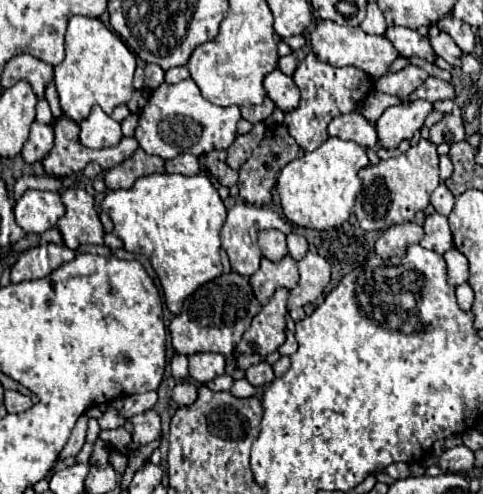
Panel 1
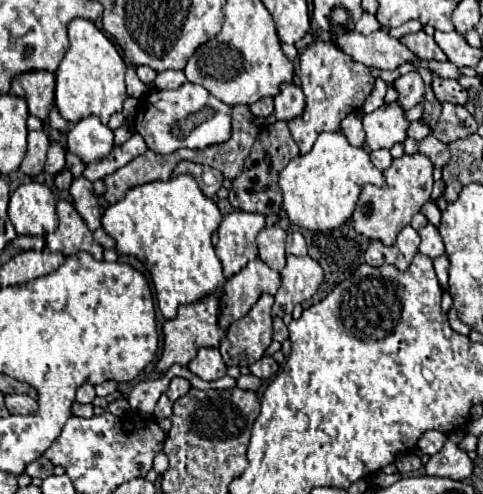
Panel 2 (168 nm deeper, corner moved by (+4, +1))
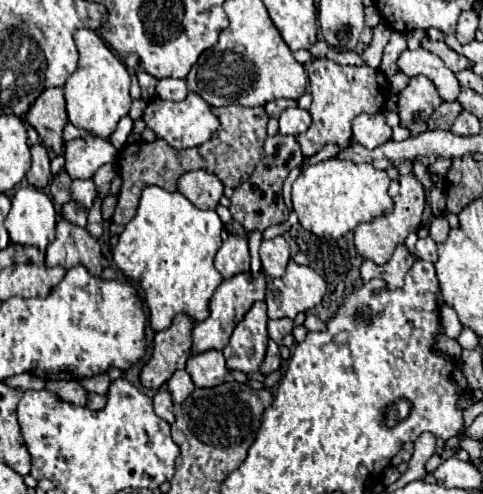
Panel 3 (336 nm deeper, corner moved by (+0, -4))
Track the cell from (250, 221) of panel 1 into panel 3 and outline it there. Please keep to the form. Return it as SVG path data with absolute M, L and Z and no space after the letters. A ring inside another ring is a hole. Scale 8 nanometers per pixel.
M228 236L216 254L216 270L222 274L222 278L232 278L238 272L250 270L250 250L246 236Z

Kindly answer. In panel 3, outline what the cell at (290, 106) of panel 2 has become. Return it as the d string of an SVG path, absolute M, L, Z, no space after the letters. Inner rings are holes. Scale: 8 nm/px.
M296 106L296 108L286 108L278 122L280 122L280 134L296 136L296 134L302 134L308 130L312 118L310 118L308 110Z

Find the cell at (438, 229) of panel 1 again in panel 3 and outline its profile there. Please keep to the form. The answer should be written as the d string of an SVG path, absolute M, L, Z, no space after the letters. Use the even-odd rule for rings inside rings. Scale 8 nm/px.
M428 236L428 238L420 238L416 242L416 256L420 260L426 260L426 262L436 262L438 260L438 252L436 252L436 242Z

